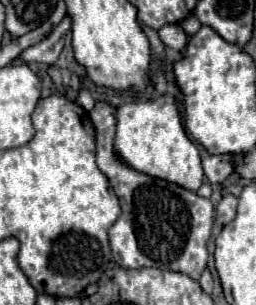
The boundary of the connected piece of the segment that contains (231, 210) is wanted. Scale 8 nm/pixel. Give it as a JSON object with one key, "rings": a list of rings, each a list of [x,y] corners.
{"rings":[[[225,195],[215,209],[215,223],[223,227],[223,225],[231,223],[235,219],[235,215],[237,215],[237,197]]]}

